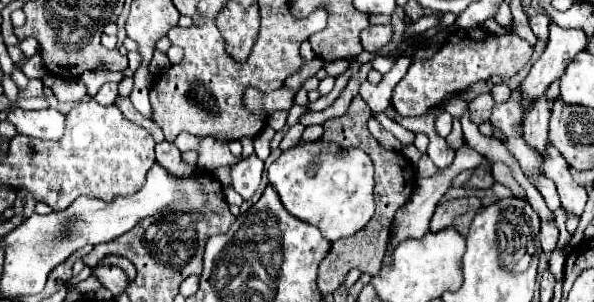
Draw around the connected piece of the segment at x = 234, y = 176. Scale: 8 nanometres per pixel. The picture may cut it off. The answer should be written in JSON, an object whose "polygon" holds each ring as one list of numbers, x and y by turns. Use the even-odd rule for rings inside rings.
{"polygon":[[255,154,249,158,243,158,239,164,231,168,231,188,243,196,243,200,249,200,255,190,259,188,261,174,263,174,263,160,259,160]]}

